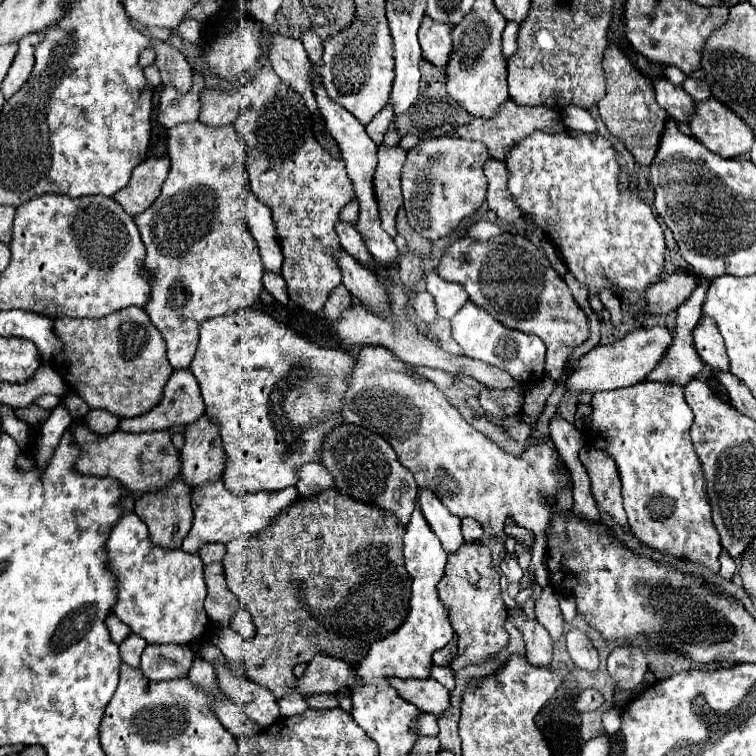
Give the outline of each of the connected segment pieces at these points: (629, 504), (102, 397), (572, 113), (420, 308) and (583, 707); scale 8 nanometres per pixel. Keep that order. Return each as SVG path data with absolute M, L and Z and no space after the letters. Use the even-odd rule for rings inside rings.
M640 382L630 388L604 390L592 398L592 416L586 432L586 440L592 448L606 452L614 458L620 480L624 510L628 514L628 524L632 534L642 546L664 552L674 558L688 558L698 562L712 572L720 570L718 556L722 552L720 536L712 524L704 472L700 470L700 460L690 442L690 426L694 422L694 412L684 400L684 386L662 384L662 382Z
M136 306L112 312L98 320L68 318L68 316L56 318L54 334L62 342L62 350L50 360L50 366L54 366L54 370L60 372L66 384L88 404L90 410L94 408L110 410L118 418L140 416L146 410L152 410L152 406L156 406L164 390L164 384L174 370L166 358L166 340L162 338L160 330L156 330L156 326L150 322L148 314Z
M568 104L564 108L564 124L576 134L592 134L592 132L596 132L594 118L590 116L588 110L584 110L580 106Z
M420 292L416 294L414 298L414 310L416 314L426 322L426 324L432 324L438 320L438 314L436 314L436 306L434 306L434 298L430 292Z
M590 688L590 690L584 690L584 692L578 696L574 708L576 708L578 712L592 712L592 710L598 710L604 702L606 702L606 698L604 698L598 690L592 690L592 688Z

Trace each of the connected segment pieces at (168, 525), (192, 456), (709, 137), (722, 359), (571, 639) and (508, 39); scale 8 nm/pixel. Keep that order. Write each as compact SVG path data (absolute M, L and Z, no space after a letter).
M178 476L162 490L140 494L136 500L134 512L138 514L140 520L146 522L152 542L156 542L158 546L178 548L180 542L186 538L186 534L192 526L192 516L194 516L192 508L190 508L190 486L184 482L182 476Z
M204 412L184 430L184 446L180 450L182 476L190 486L218 480L224 470L224 450L218 428Z
M716 98L696 102L696 112L688 118L688 126L698 142L702 142L708 150L722 158L740 158L752 148L752 130L740 118L736 118L736 114L732 114L732 110L728 110L722 102L716 102Z
M700 318L696 330L694 330L694 344L698 348L700 358L712 366L714 370L730 370L730 360L726 354L724 340L720 338L720 332L716 330L716 324L712 324L710 318Z
M570 628L566 632L566 642L568 642L570 658L578 668L584 668L584 670L590 670L590 672L598 670L598 652L592 646L590 638L582 630Z
M508 22L506 28L504 28L504 34L502 34L502 52L504 52L504 60L508 62L518 46L516 46L516 36L518 36L518 24L516 22Z

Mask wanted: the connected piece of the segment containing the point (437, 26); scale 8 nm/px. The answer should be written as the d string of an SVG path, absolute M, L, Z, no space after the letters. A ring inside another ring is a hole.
M426 16L418 30L418 40L422 46L422 56L432 66L444 70L452 52L452 26L434 22L430 16Z

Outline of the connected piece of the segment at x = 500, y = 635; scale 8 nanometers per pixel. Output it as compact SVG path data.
M464 544L456 554L448 556L446 574L438 586L438 594L442 602L448 604L452 626L458 634L458 654L448 664L454 674L468 664L482 662L484 658L494 656L508 642L508 634L502 628L502 624L508 618L508 612L500 598L500 576L490 562L492 556L486 546Z

